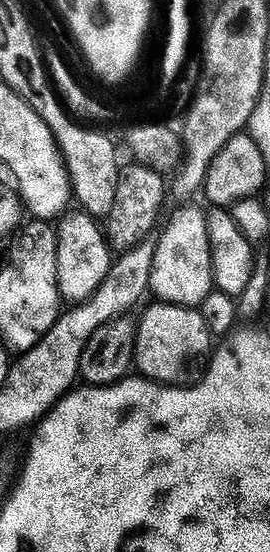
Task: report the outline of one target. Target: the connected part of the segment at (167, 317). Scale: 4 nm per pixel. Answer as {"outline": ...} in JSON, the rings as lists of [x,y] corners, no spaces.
{"outline":[[[155,302],[144,316],[143,326],[137,330],[135,364],[144,377],[158,384],[168,384],[171,380],[192,384],[192,377],[204,374],[208,367],[202,358],[212,354],[211,343],[213,337],[202,311],[181,304]]]}

